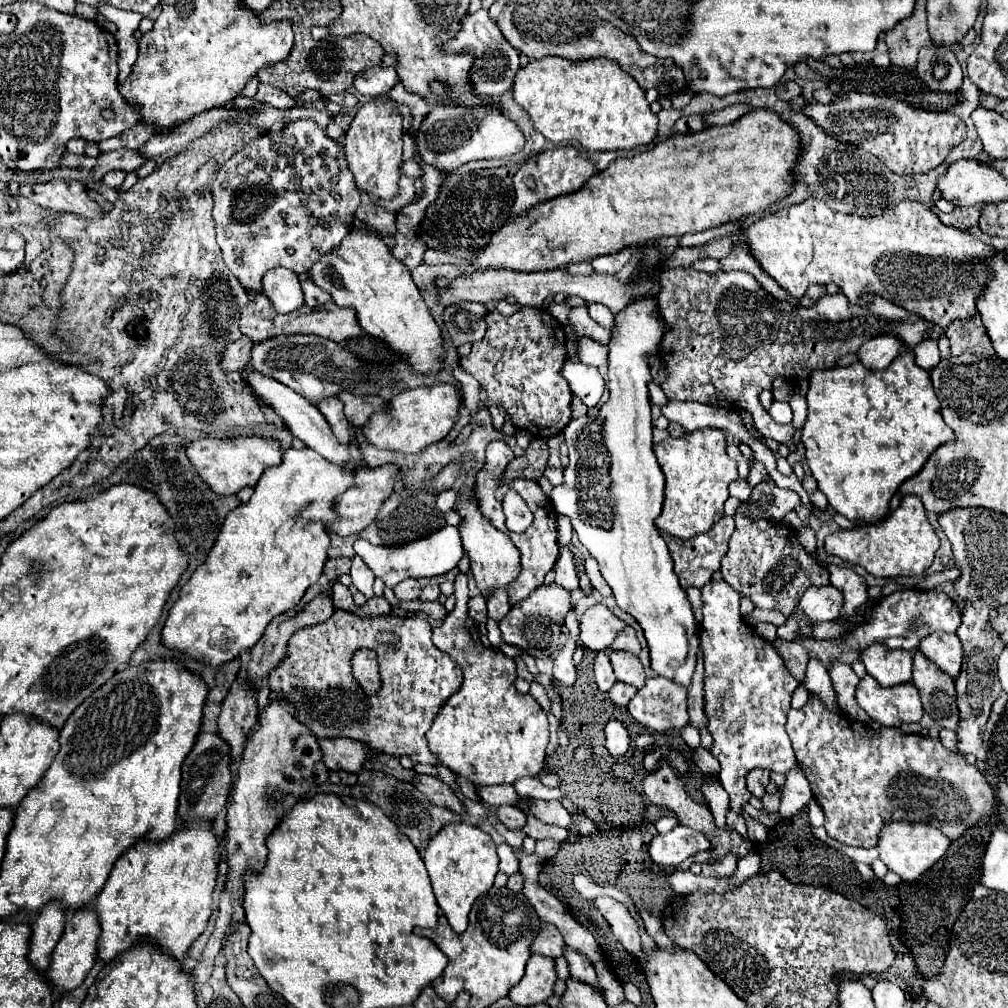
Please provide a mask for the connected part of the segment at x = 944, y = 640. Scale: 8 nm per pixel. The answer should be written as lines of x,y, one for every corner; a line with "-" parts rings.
933,632
933,634
923,638
919,648
943,672
947,672
951,678
957,678
959,668
961,668
961,658
963,658
963,648
961,648
961,642
959,642
957,634

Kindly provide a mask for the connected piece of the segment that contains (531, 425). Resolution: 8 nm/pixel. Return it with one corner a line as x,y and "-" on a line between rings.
527,306
519,308
513,316
503,316
501,312
491,310
487,314
487,324
489,324
487,336
479,344
473,344
471,354
463,356
461,366
467,374
471,374
481,384
481,388
485,388
487,392
485,408
491,414
493,428
501,430
505,416
509,414
513,426
529,432
531,436
551,438
561,434
561,430
571,420
571,410
569,410
571,388
561,374
561,368
567,360
563,326
545,308
527,308

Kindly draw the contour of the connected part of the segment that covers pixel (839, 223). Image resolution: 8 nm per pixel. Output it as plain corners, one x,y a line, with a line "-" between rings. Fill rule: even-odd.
807,198
801,204
759,218
741,232
743,242
749,246
757,264
793,298
801,298
811,284
835,282
851,302
859,302
859,292
873,292
939,324
941,328
947,328
955,318
965,320
977,312
975,298
991,276
991,272
979,264
979,260
993,254
991,246
983,244
969,232
941,224
927,204
911,200
899,202
897,206
883,210
879,216
853,216
831,210
823,200

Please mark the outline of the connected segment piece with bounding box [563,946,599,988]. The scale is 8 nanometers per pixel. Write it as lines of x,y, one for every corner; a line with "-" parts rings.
565,946
563,948
563,956
565,956
567,964
569,964
571,978
587,982
587,984
599,988
599,982
597,982
597,976
595,976
595,968
593,968
593,964
589,962
589,958
585,954
579,954
571,946

